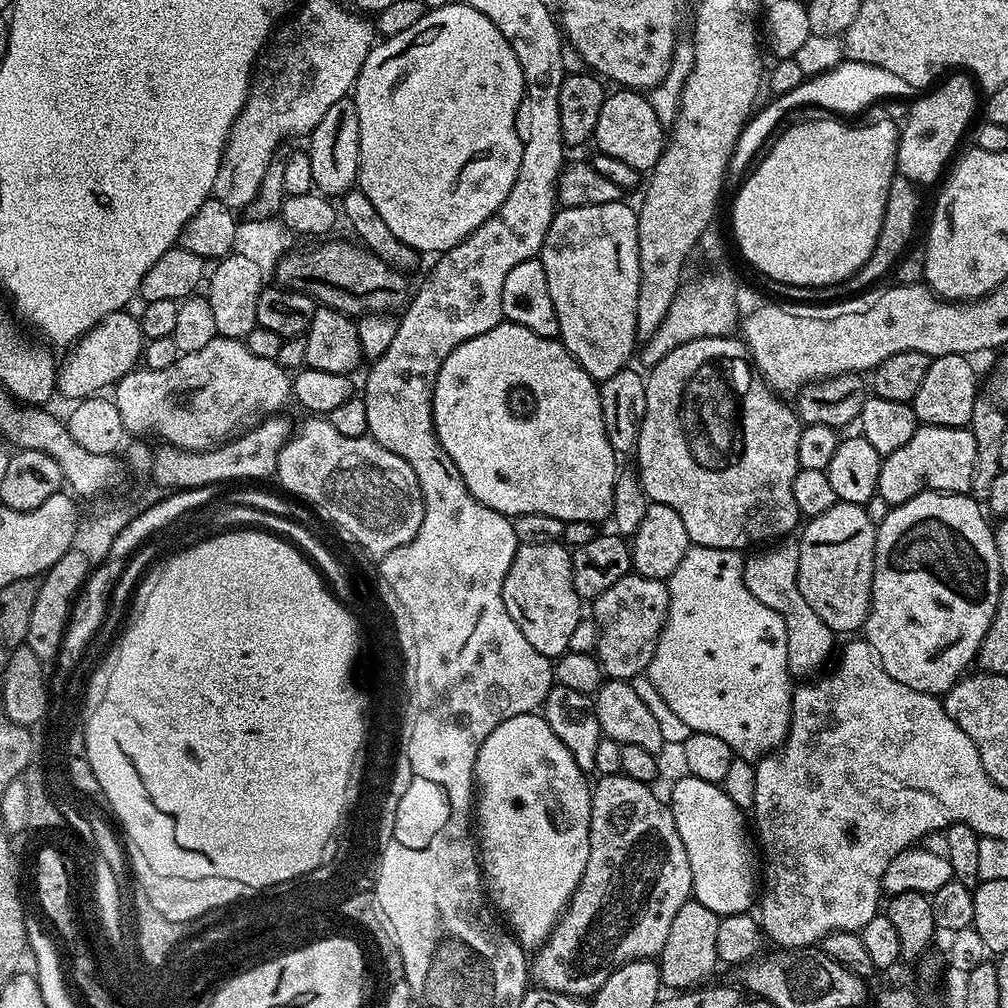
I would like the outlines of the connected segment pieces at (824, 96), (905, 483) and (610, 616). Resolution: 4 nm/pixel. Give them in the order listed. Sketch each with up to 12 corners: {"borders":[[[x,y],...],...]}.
{"borders":[[[843,60],[775,97],[749,119],[727,183],[749,166],[786,114],[816,106],[854,114],[915,88],[860,60]],[[926,424],[883,457],[885,505],[968,494],[971,427]],[[629,574],[591,601],[605,677],[647,669],[665,581]]]}

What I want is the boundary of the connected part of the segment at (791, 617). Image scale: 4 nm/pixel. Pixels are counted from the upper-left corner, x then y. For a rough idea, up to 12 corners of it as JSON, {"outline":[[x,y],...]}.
{"outline":[[799,541],[745,561],[754,598],[786,622],[787,664],[806,678],[836,634],[798,590]]}

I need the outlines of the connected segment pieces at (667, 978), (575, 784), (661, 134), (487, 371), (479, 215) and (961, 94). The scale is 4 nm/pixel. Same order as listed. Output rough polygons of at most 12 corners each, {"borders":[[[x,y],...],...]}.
{"borders":[[[689,898],[658,963],[668,990],[691,990],[718,967],[721,917]],[[540,714],[478,750],[474,828],[525,950],[586,870],[592,790]],[[612,90],[594,144],[644,174],[666,128],[640,90]],[[501,322],[432,387],[440,447],[511,518],[612,515],[600,384]],[[467,2],[373,44],[359,191],[449,252],[518,178],[524,75]],[[948,74],[900,128],[896,170],[945,175],[977,119],[978,85]]]}

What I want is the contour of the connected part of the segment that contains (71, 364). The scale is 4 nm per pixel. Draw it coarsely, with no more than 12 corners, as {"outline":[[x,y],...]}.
{"outline":[[111,312],[67,351],[54,380],[77,400],[135,369],[137,317]]}

